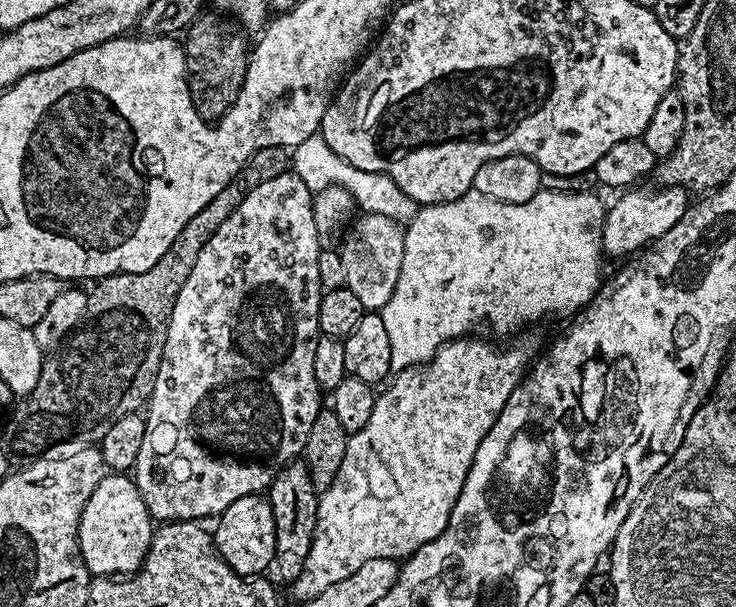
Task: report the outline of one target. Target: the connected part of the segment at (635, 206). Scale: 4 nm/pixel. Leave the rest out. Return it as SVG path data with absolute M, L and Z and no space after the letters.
M657 187L656 192L628 190L616 205L607 209L601 232L601 249L605 255L630 256L670 230L690 207L689 193L682 188Z

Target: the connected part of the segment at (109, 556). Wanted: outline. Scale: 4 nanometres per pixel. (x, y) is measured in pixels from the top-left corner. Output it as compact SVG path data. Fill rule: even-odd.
M108 474L90 494L80 519L80 553L89 573L96 578L140 571L152 544L154 521L135 479L128 474Z

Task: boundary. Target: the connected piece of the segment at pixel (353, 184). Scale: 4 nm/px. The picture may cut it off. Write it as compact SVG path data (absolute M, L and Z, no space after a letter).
M319 134L306 138L306 142L291 149L290 164L296 176L302 178L302 182L314 194L332 185L345 188L353 196L361 213L382 214L397 222L407 222L416 214L418 205L391 178L372 171L358 170L357 167L346 164L344 159L334 154L334 150L330 150L330 146L326 146L324 137Z

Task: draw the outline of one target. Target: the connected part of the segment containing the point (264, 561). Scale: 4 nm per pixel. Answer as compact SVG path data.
M263 495L238 498L221 512L215 521L214 547L236 573L245 578L256 578L267 568L273 567L276 558L276 531L274 530L274 514L270 502Z

